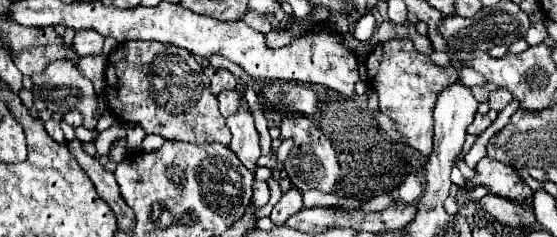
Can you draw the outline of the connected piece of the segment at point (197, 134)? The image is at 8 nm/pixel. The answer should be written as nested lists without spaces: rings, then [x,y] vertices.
[[[122,42],[108,56],[106,68],[106,98],[110,110],[124,122],[138,124],[146,134],[160,134],[166,140],[182,140],[192,144],[220,142],[230,144],[230,130],[224,116],[218,110],[218,98],[210,94],[210,78],[204,76],[198,60],[178,46],[166,46],[162,42]]]

